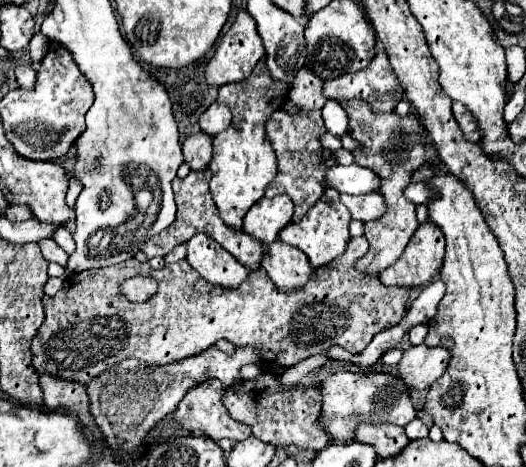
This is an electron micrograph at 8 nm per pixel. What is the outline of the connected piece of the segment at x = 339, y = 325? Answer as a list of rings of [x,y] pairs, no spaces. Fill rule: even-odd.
[[[365,236],[351,238],[343,256],[335,258],[331,264],[321,266],[309,278],[309,284],[295,292],[281,292],[271,282],[263,268],[249,272],[249,276],[237,288],[223,288],[211,284],[199,276],[197,270],[189,266],[187,260],[175,264],[165,264],[161,270],[153,270],[149,264],[141,264],[129,258],[115,266],[105,266],[97,270],[85,270],[65,280],[65,286],[55,296],[43,296],[45,322],[39,334],[33,338],[33,366],[37,372],[47,372],[63,380],[75,380],[87,384],[91,378],[99,376],[109,364],[117,364],[125,358],[139,358],[147,364],[171,364],[189,356],[195,356],[217,340],[225,338],[235,346],[255,346],[261,350],[261,358],[269,364],[293,366],[301,360],[321,354],[331,346],[341,346],[351,354],[359,354],[375,334],[393,328],[407,312],[407,300],[411,298],[411,288],[387,288],[381,282],[373,284],[377,276],[359,276],[355,264],[367,252],[369,242]],[[135,274],[149,274],[159,282],[159,292],[143,304],[133,304],[119,294],[119,286],[125,278]]]

